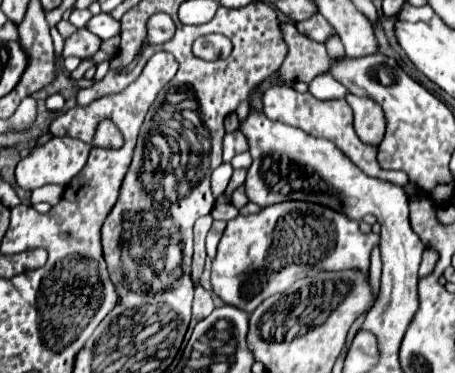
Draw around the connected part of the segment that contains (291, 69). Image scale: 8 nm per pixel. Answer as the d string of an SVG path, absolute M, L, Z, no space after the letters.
M280 22L280 30L284 36L284 42L288 46L286 60L274 72L258 86L264 94L268 88L286 84L286 82L306 82L310 84L316 76L328 72L330 58L326 52L326 46L320 42L314 42L312 38L300 34L296 30L294 22Z

